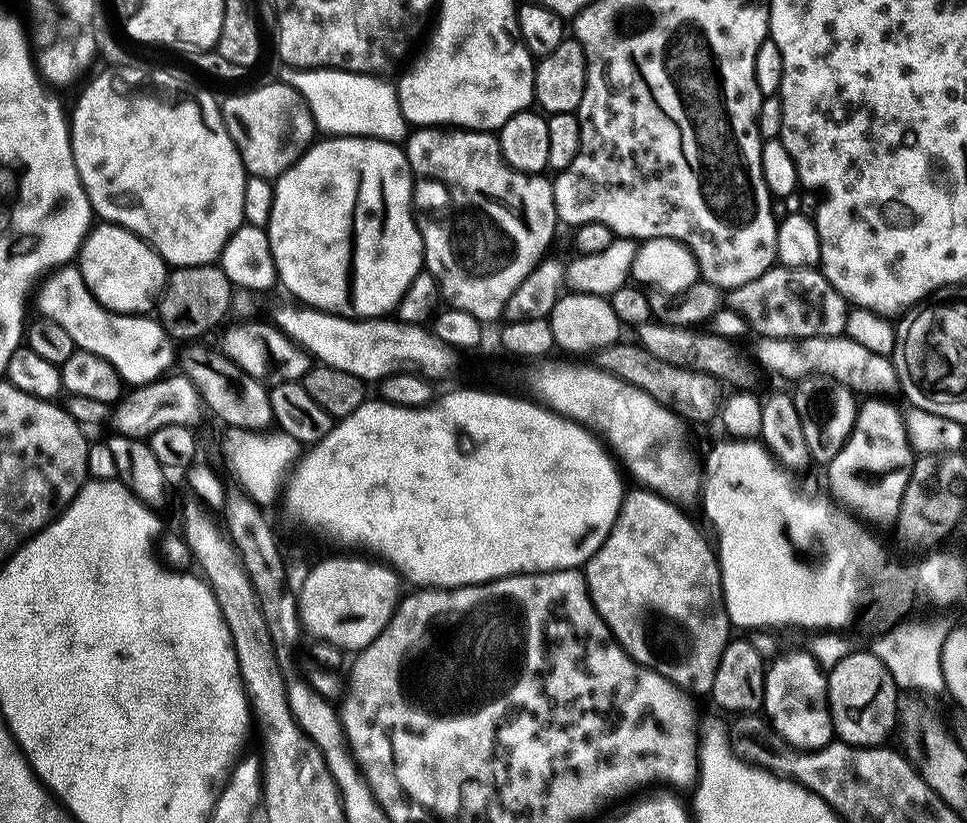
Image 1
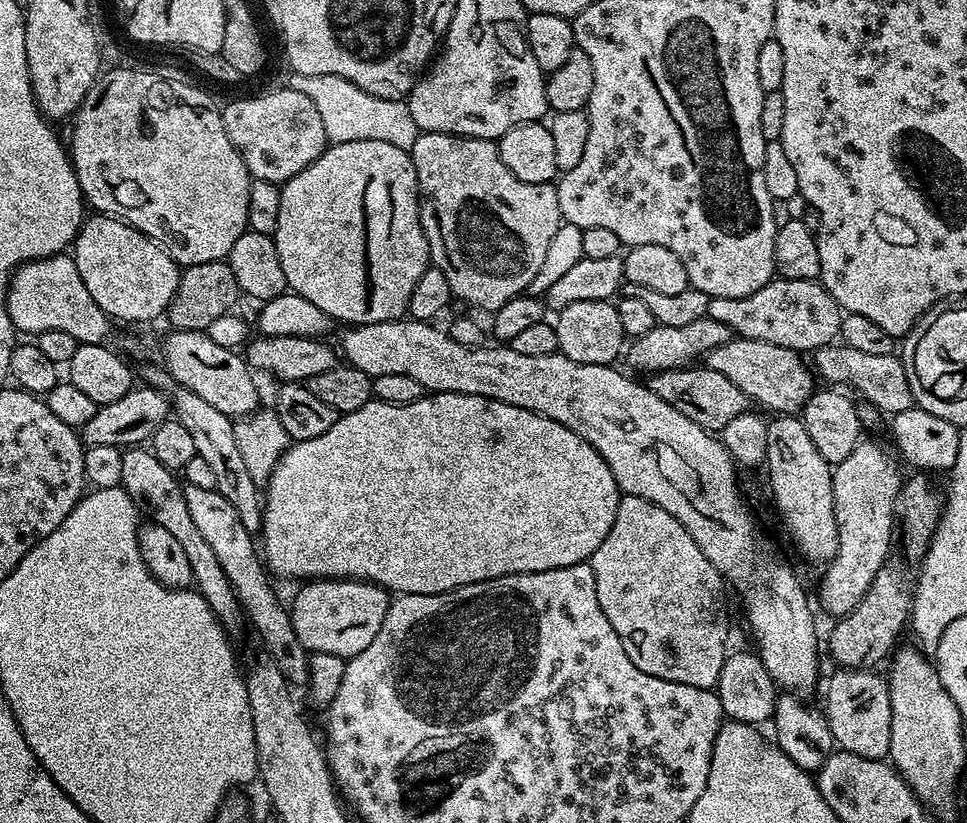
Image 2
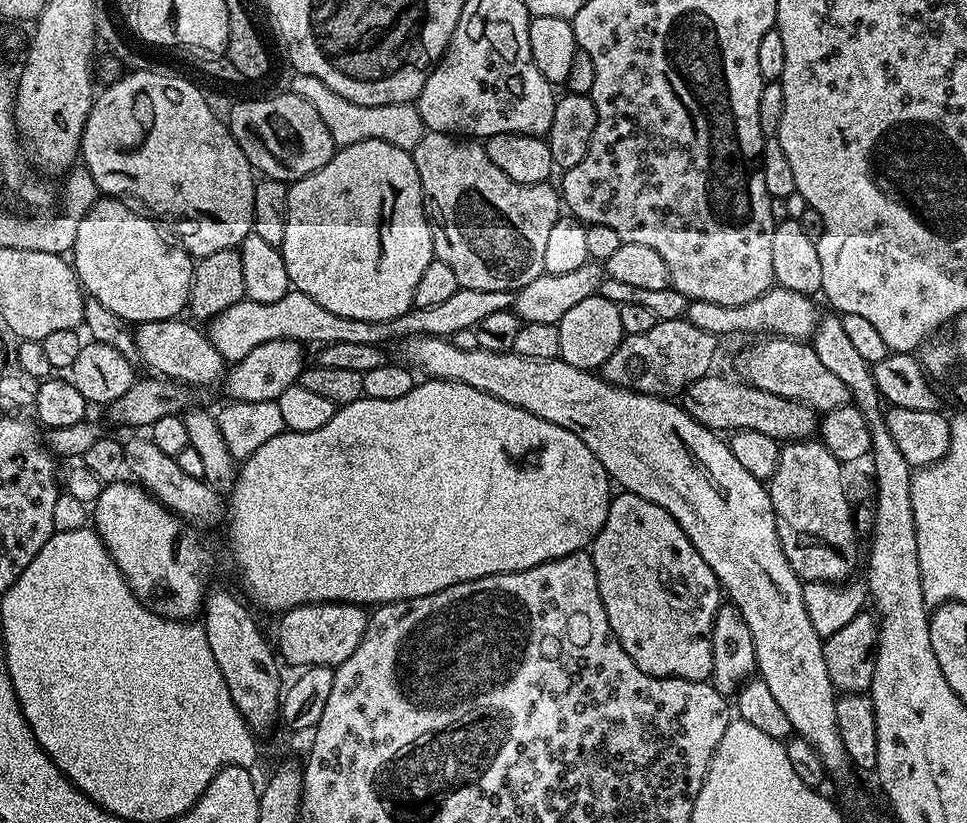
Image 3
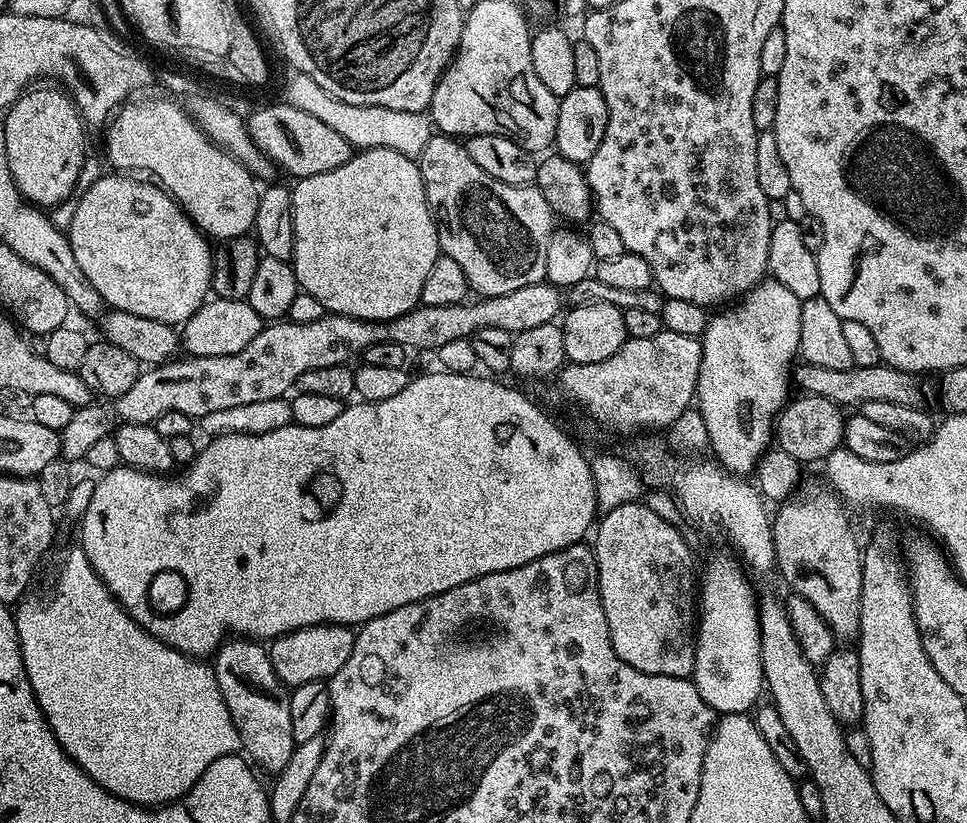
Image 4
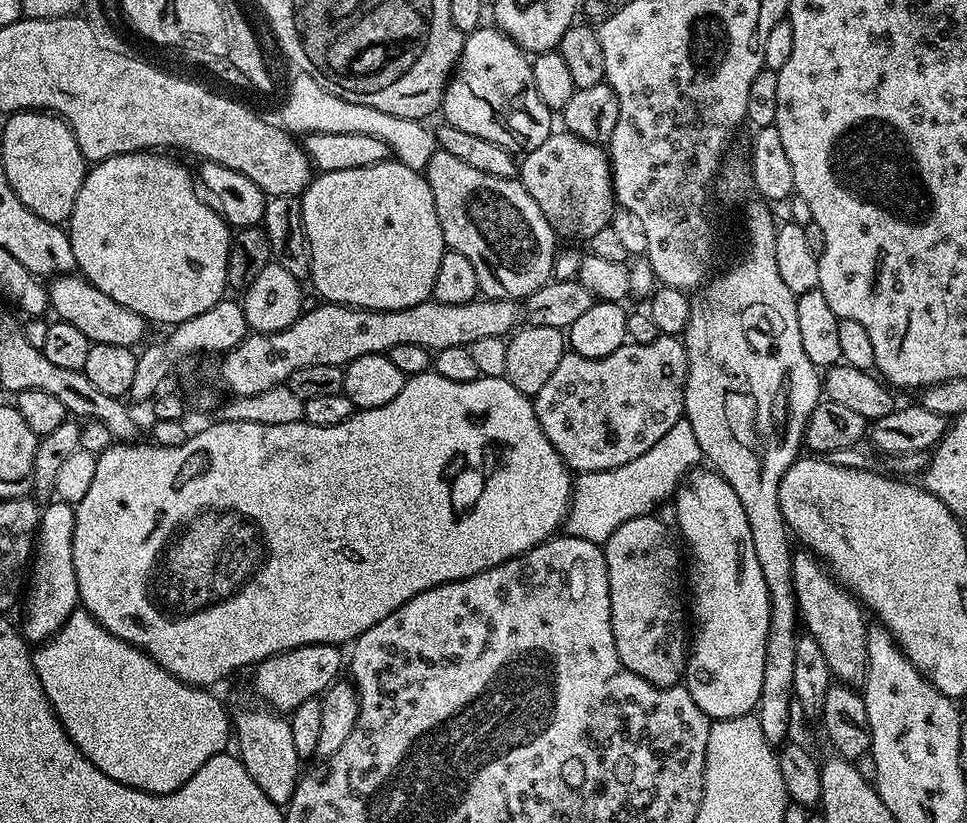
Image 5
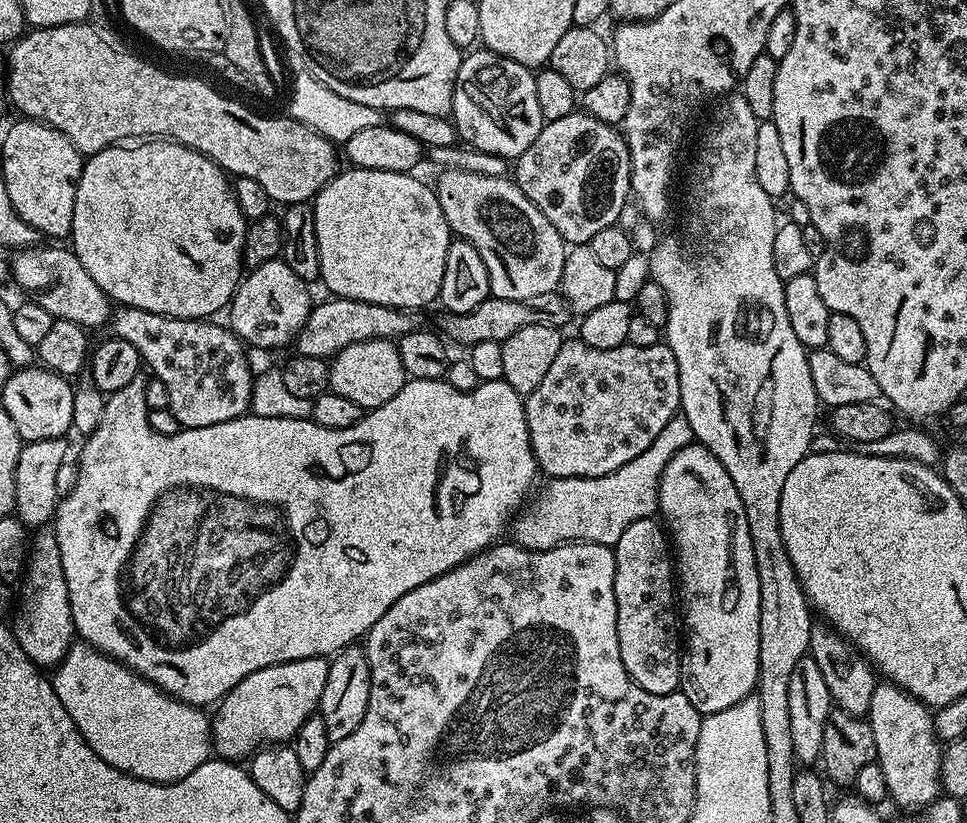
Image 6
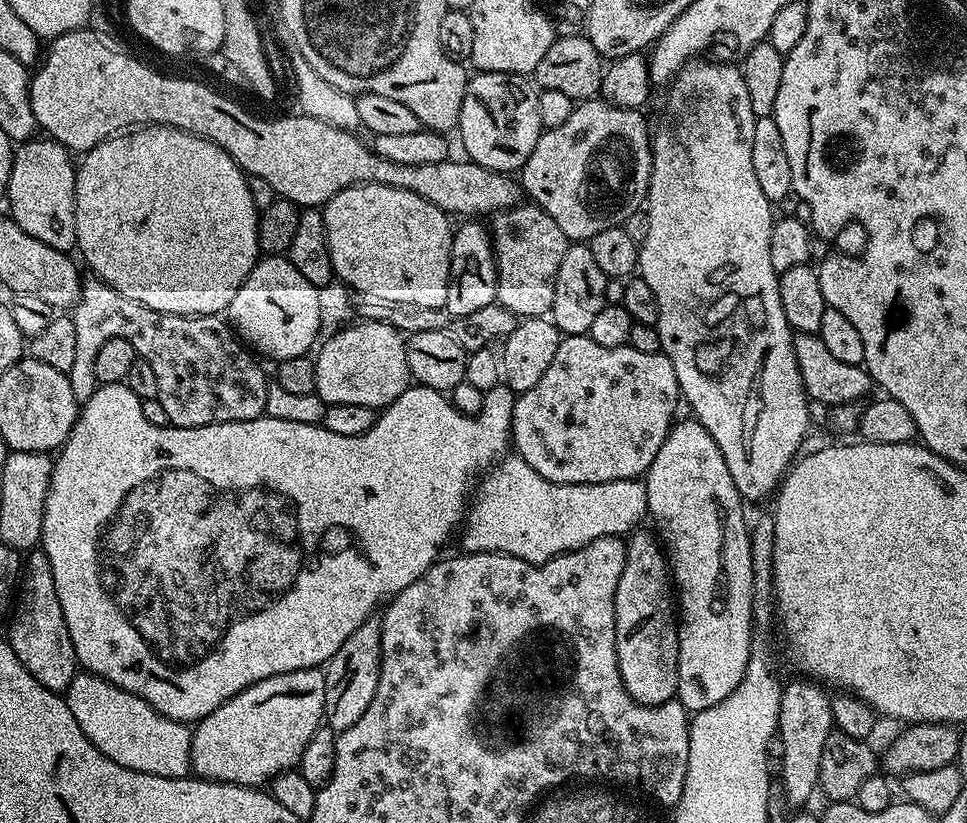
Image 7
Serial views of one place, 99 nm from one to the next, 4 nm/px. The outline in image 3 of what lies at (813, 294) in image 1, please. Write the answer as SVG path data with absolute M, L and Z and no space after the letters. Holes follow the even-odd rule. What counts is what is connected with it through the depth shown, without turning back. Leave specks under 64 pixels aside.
M774 286L753 302L743 303L738 307L719 306L717 303L693 300L689 303L684 316L698 329L712 333L717 338L723 337L723 334L738 332L746 334L768 332L764 334L773 334L783 339L806 340L816 331L816 324L820 317L820 312L816 310L814 303L816 302L809 296Z

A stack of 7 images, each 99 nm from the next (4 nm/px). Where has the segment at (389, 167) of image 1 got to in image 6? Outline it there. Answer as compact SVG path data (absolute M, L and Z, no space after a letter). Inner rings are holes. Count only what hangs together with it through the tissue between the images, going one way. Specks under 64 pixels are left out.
M349 167L348 172L337 171L331 182L324 187L314 198L312 209L314 210L314 230L318 234L318 258L320 259L320 280L329 288L333 297L345 296L351 300L362 302L374 302L382 306L399 308L401 310L424 310L427 304L437 303L440 287L442 286L442 274L446 270L446 254L452 245L454 234L448 228L446 214L442 214L442 206L438 202L435 191L428 188L419 180L416 174L407 172L391 172L390 170L366 170L365 168Z

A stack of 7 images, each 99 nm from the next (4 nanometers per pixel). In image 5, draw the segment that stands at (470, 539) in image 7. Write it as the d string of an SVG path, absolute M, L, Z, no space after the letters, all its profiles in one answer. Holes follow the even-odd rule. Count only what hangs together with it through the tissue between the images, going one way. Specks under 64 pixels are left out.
M682 418L646 450L646 454L638 454L634 462L626 462L626 466L618 466L614 470L602 470L601 472L582 472L575 477L572 489L572 502L568 505L568 518L566 521L567 535L586 538L590 542L603 545L622 526L622 522L630 522L630 518L653 515L656 507L664 499L671 497L680 486L680 481L688 475L689 471L701 463L702 457L698 438L694 438L694 426L690 426L687 418Z

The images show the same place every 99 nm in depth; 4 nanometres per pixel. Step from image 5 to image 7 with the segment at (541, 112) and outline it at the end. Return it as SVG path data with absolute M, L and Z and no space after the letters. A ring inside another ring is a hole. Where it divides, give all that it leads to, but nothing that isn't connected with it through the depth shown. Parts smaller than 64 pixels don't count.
M477 71L469 79L466 86L466 94L462 98L462 110L460 111L460 122L458 133L460 140L464 143L463 155L471 163L489 168L495 172L506 172L509 174L519 173L520 167L530 158L530 150L538 142L542 125L538 118L538 92L531 83L527 84L523 75L514 72L482 72Z

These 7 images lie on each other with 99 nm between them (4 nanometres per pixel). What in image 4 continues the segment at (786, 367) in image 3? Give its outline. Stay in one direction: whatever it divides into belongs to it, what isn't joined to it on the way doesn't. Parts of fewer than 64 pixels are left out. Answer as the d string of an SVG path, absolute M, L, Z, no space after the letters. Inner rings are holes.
M800 362L795 365L794 380L804 387L801 389L807 395L833 400L838 406L845 406L844 404L859 406L866 402L898 402L902 406L918 408L925 403L924 384L920 381L923 379L910 372L899 372L897 368L889 368L883 362L865 368L853 366L846 370L826 370L826 366Z

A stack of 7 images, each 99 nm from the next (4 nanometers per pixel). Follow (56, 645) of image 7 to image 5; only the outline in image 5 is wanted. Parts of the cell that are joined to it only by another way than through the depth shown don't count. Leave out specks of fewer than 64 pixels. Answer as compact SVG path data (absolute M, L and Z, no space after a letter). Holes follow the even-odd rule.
M59 500L50 503L41 511L27 588L20 608L21 635L32 644L41 644L51 639L68 621L70 614L77 611L79 605L77 572L73 562L75 507Z

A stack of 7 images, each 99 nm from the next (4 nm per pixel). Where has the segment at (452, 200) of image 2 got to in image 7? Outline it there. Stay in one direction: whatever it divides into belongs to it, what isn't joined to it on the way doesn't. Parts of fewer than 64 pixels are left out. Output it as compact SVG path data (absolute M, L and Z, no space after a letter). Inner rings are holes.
M521 202L491 217L490 239L496 253L496 303L518 318L547 317L554 302L558 266L562 266L562 254L570 243L558 230L558 222L535 204Z

